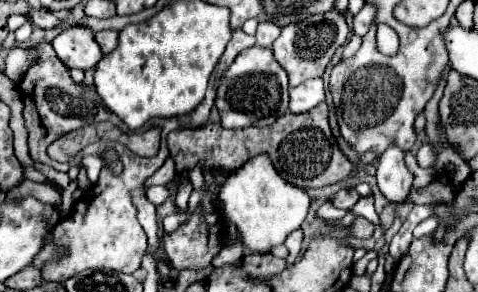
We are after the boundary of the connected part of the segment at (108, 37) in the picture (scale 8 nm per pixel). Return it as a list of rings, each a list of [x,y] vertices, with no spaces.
[[[105,29],[105,31],[99,31],[95,33],[95,39],[97,43],[101,45],[101,51],[107,55],[109,51],[113,51],[119,43],[119,33],[117,31],[111,31],[111,29]]]

